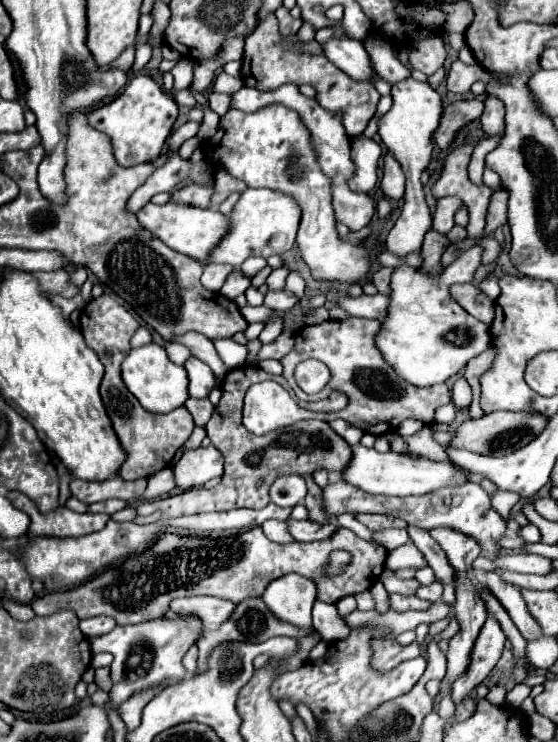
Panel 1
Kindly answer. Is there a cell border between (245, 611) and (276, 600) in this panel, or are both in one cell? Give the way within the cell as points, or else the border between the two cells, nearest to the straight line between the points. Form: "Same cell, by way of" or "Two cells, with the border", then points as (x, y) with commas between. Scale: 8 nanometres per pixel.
Two cells, with the border (262, 597), (268, 610), (271, 610), (271, 613), (280, 622), (291, 624), (299, 629), (307, 629), (308, 633)

